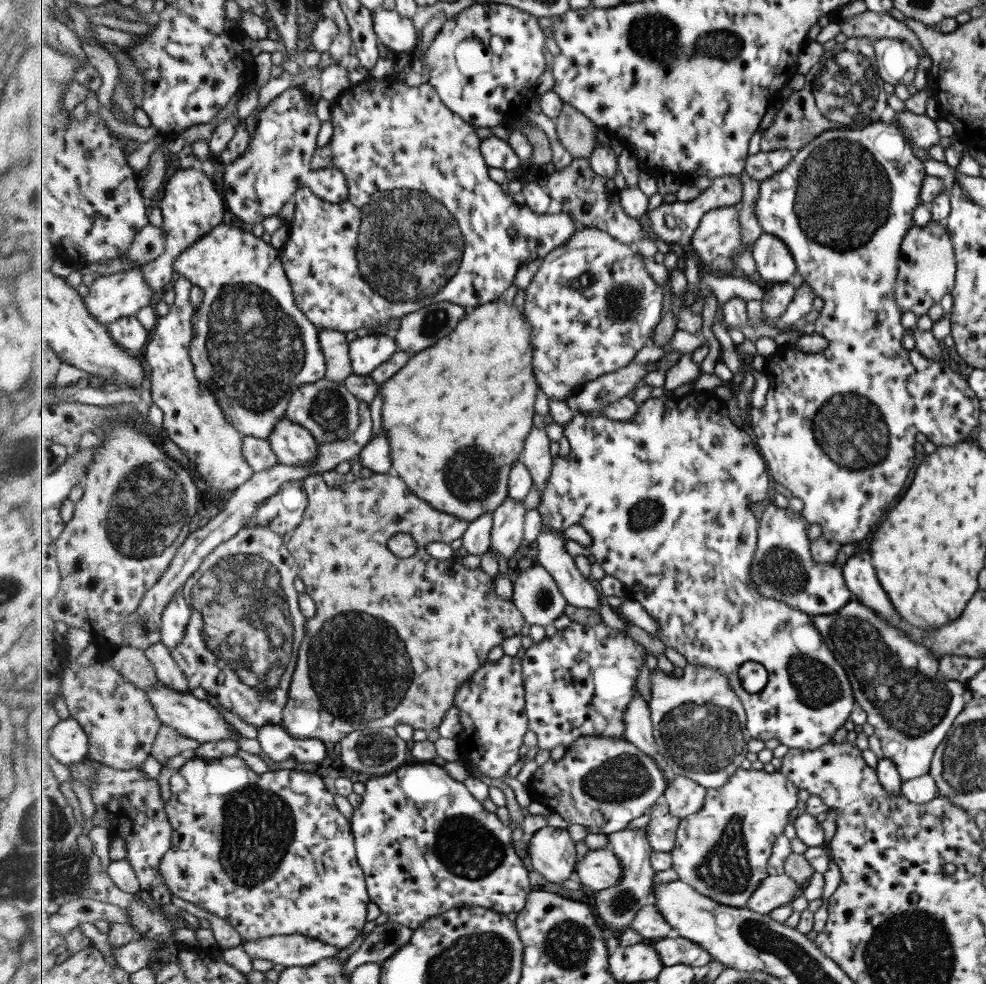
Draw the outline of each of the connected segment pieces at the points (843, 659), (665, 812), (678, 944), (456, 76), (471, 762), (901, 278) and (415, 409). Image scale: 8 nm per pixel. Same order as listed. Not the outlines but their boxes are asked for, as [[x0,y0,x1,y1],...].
[[810,598,965,783],[646,803,682,852],[653,935,714,967],[425,2,549,128],[454,655,530,778],[893,220,955,318],[380,299,540,522]]

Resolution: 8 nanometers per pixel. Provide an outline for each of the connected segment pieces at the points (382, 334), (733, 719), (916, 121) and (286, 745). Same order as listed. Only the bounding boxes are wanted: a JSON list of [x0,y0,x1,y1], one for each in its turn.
[[350,330,401,376],[650,663,752,789],[893,109,950,150],[257,724,327,768]]

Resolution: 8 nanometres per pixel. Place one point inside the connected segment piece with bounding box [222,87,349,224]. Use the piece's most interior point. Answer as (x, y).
(278, 162)

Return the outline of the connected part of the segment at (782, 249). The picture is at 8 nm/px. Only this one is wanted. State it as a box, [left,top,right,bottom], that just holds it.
[751,233,798,284]

